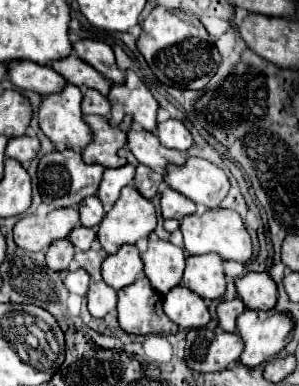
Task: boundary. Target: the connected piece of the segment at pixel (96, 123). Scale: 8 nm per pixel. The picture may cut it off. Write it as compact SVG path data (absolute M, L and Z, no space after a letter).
M85 115L87 125L93 131L93 141L83 149L83 161L99 163L103 167L123 167L125 159L117 155L117 151L127 143L127 133L133 118L126 115L119 127L111 127L109 121L101 115Z

